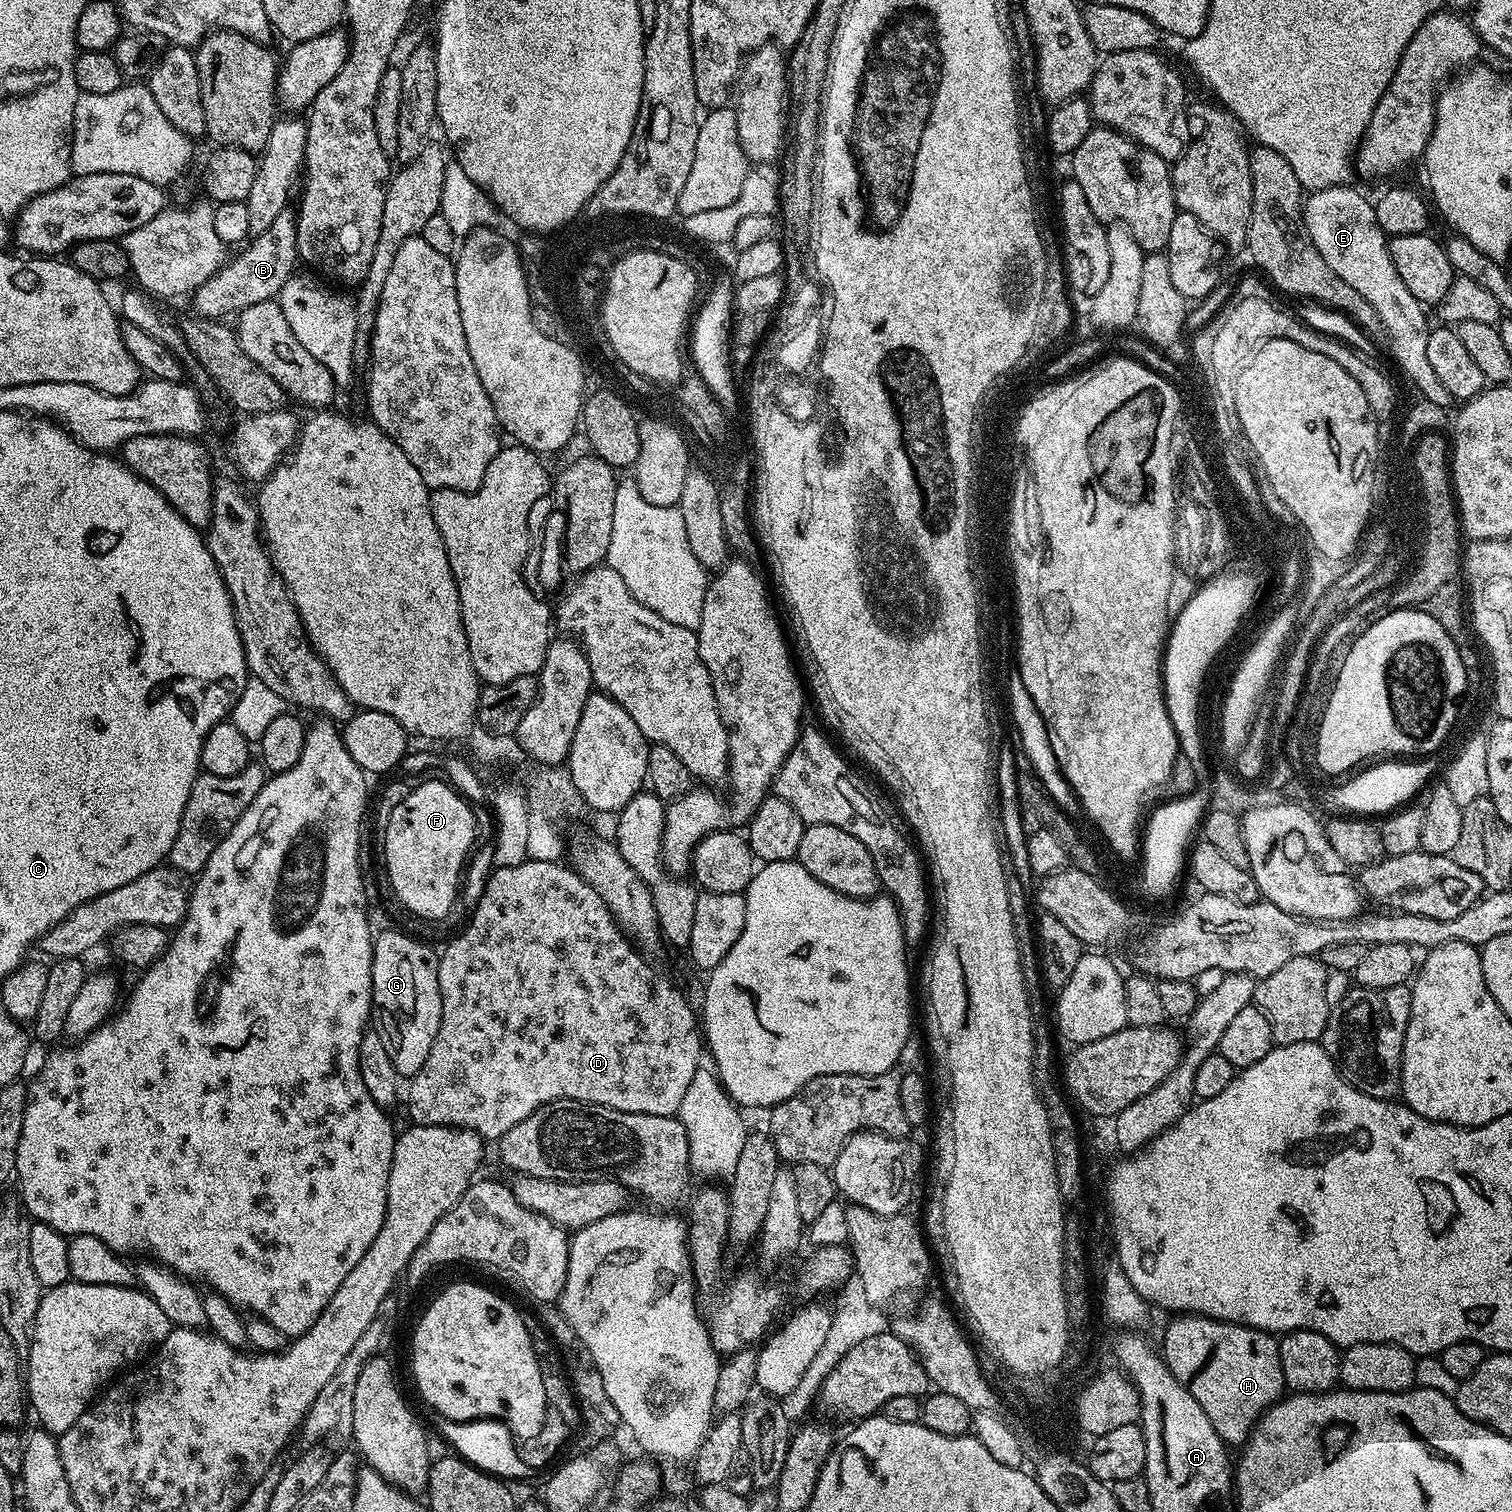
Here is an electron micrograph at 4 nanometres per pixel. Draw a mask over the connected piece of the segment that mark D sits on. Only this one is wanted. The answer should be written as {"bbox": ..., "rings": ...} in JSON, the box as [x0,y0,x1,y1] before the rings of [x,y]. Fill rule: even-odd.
{"bbox":[406,860,702,1142],"rings":[[[524,860],[518,866],[506,866],[505,868],[496,868],[492,876],[486,882],[485,890],[478,903],[471,909],[472,921],[468,924],[465,932],[460,932],[448,945],[441,951],[438,956],[438,986],[442,994],[442,1022],[438,1026],[438,1038],[434,1038],[434,1046],[430,1046],[430,1055],[426,1058],[426,1062],[422,1062],[422,1070],[418,1070],[418,1074],[411,1077],[409,1086],[406,1088],[406,1100],[408,1096],[408,1112],[412,1115],[411,1123],[413,1125],[429,1124],[430,1126],[446,1126],[447,1128],[470,1128],[474,1132],[479,1132],[481,1137],[488,1142],[499,1141],[501,1136],[506,1134],[506,1130],[510,1130],[510,1126],[518,1126],[518,1122],[522,1122],[522,1118],[526,1118],[530,1114],[534,1114],[534,1110],[538,1110],[544,1104],[549,1104],[555,1100],[578,1100],[582,1104],[601,1104],[607,1108],[614,1110],[622,1110],[623,1112],[637,1112],[638,1114],[654,1114],[655,1116],[676,1116],[682,1106],[682,1097],[686,1094],[686,1089],[690,1086],[690,1082],[694,1079],[694,1074],[702,1066],[700,1060],[700,1048],[702,1052],[702,1028],[698,1023],[698,1016],[692,1013],[692,1008],[688,1005],[688,1000],[672,985],[672,980],[668,976],[659,976],[656,968],[651,964],[649,957],[637,945],[625,936],[623,930],[616,924],[616,920],[610,914],[610,910],[606,906],[606,902],[602,900],[598,894],[598,890],[594,890],[594,886],[590,886],[590,882],[586,882],[575,868],[564,862],[538,862],[537,860]]]}

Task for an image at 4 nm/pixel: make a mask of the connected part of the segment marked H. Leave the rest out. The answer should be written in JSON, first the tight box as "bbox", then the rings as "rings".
{"bbox":[1162,1314,1285,1446],"rings":[[[1180,1314],[1164,1328],[1164,1348],[1162,1355],[1168,1368],[1194,1394],[1194,1402],[1202,1406],[1210,1426],[1224,1439],[1225,1445],[1243,1446],[1248,1443],[1252,1428],[1260,1420],[1262,1413],[1285,1395],[1282,1358],[1277,1337],[1271,1332],[1263,1332],[1245,1324],[1231,1324],[1225,1320],[1215,1320],[1209,1316]]]}

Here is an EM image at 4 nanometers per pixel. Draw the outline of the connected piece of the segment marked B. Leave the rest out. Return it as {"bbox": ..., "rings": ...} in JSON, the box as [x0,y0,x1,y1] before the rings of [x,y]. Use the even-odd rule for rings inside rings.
{"bbox":[191,210,297,320],"rings":[[[285,210],[270,222],[270,226],[262,234],[252,236],[243,245],[236,257],[229,259],[216,273],[196,291],[191,293],[191,311],[205,320],[220,320],[227,312],[239,314],[255,303],[275,301],[280,295],[282,286],[297,271],[296,254],[296,217]]]}

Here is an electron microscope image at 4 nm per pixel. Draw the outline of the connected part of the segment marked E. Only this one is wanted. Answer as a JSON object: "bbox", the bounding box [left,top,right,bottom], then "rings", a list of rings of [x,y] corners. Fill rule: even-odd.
{"bbox":[1302,184,1453,409],"rings":[[[1336,184],[1332,188],[1321,188],[1307,193],[1302,204],[1304,228],[1308,237],[1314,242],[1318,254],[1326,258],[1330,270],[1346,282],[1346,286],[1358,290],[1370,306],[1374,306],[1374,314],[1384,327],[1383,335],[1392,343],[1392,356],[1396,364],[1416,383],[1416,388],[1423,399],[1447,409],[1453,403],[1450,390],[1438,382],[1437,375],[1430,367],[1426,355],[1426,342],[1430,331],[1425,305],[1420,303],[1410,290],[1406,290],[1402,278],[1398,278],[1398,270],[1394,270],[1394,262],[1388,249],[1389,237],[1378,226],[1376,205],[1367,200],[1352,186]]]}

